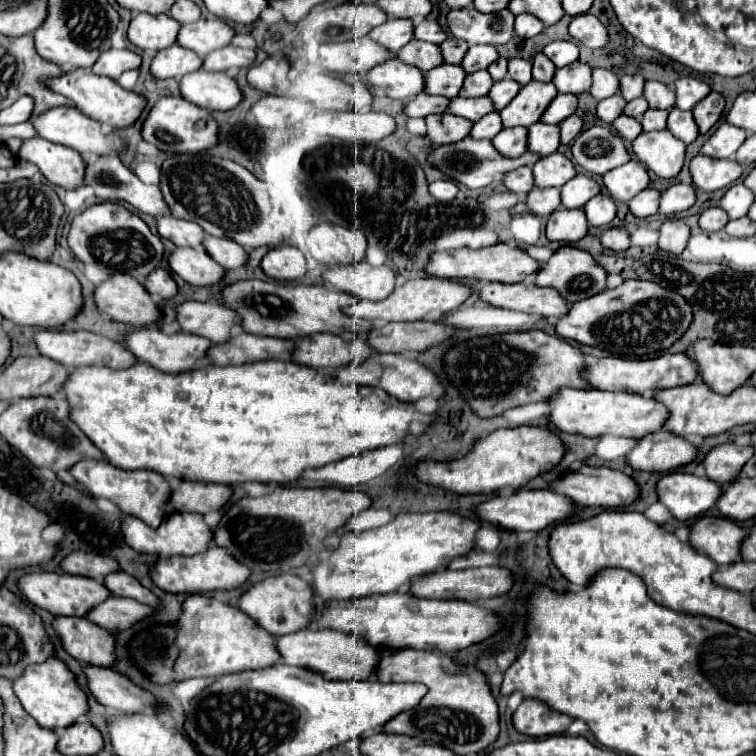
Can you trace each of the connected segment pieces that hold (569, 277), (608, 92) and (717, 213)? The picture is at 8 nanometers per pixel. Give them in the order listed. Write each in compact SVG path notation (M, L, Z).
M565 245L559 251L555 251L555 255L541 265L541 271L535 277L535 285L557 289L561 295L565 295L569 303L575 303L579 299L589 299L605 291L607 289L605 281L607 281L607 271L587 251L577 249L573 245Z
M593 69L593 87L589 93L601 101L619 93L619 77L607 69Z
M711 207L701 213L699 227L705 231L721 231L729 221L729 215L721 207Z

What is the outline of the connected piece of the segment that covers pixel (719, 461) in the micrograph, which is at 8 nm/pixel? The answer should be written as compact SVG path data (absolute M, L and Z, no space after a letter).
M727 443L727 445L719 445L715 449L711 449L703 461L705 469L707 469L707 477L713 479L719 485L725 483L733 483L735 479L739 479L743 465L753 457L753 447L741 447L735 443Z

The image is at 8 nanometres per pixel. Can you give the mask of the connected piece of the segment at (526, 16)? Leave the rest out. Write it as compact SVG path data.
M521 13L515 17L515 27L517 27L517 35L519 37L535 37L537 33L543 31L543 21L537 19L531 13Z

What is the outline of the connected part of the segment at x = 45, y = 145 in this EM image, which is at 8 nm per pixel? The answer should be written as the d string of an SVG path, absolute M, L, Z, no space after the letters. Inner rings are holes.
M41 137L23 141L19 157L35 163L45 179L67 191L79 189L85 179L85 161L71 147L45 141Z

